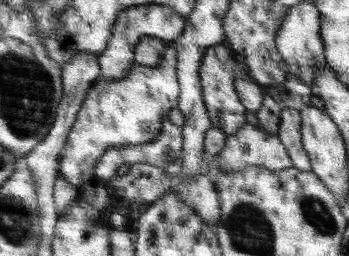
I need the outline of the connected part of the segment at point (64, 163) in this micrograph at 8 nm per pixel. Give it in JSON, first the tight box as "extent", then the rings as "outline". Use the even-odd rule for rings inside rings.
{"extent":[57,42,181,188],"outline":[[[168,42],[166,56],[159,61],[159,66],[143,66],[135,62],[135,65],[131,65],[131,72],[121,79],[113,81],[97,77],[87,90],[77,118],[68,132],[63,156],[57,166],[58,177],[68,180],[77,188],[91,182],[98,184],[95,170],[107,149],[142,145],[155,140],[162,132],[163,118],[178,105],[181,96],[177,66],[178,50],[174,42]]]}

